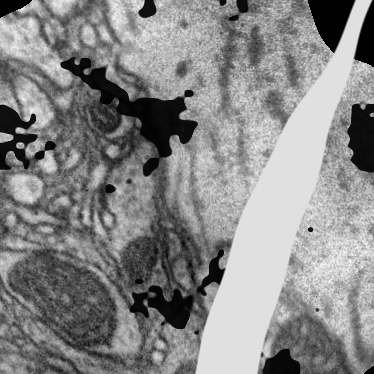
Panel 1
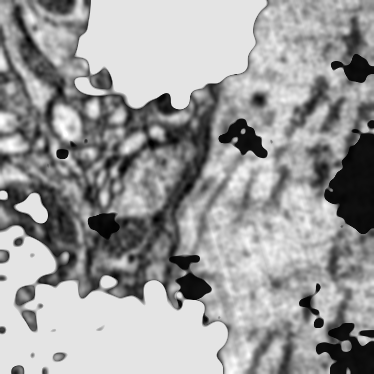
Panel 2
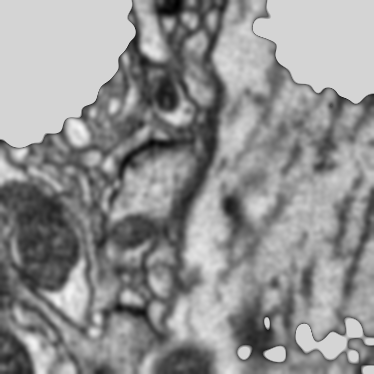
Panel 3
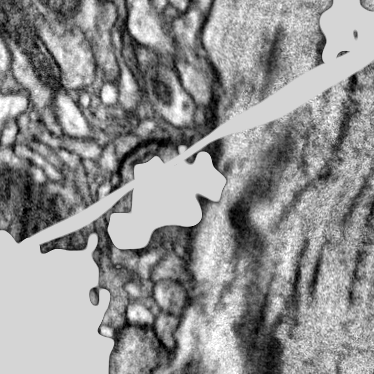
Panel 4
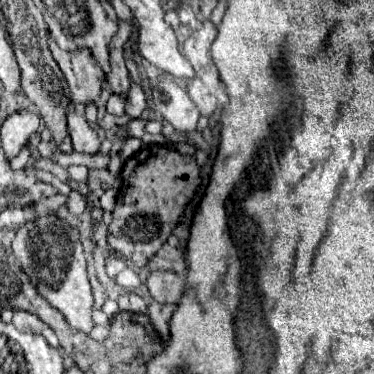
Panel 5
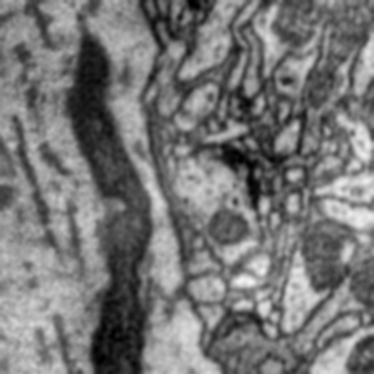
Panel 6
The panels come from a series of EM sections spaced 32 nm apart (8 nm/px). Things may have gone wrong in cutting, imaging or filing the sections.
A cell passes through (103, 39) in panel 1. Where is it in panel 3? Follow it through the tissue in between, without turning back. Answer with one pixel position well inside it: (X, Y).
(212, 20)

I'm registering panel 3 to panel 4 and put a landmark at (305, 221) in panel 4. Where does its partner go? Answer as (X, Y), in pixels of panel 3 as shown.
(301, 215)

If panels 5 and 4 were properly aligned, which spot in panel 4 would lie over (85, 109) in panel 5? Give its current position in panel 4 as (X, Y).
(77, 95)

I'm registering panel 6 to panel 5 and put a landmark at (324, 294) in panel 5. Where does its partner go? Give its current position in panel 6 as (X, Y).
(49, 294)

